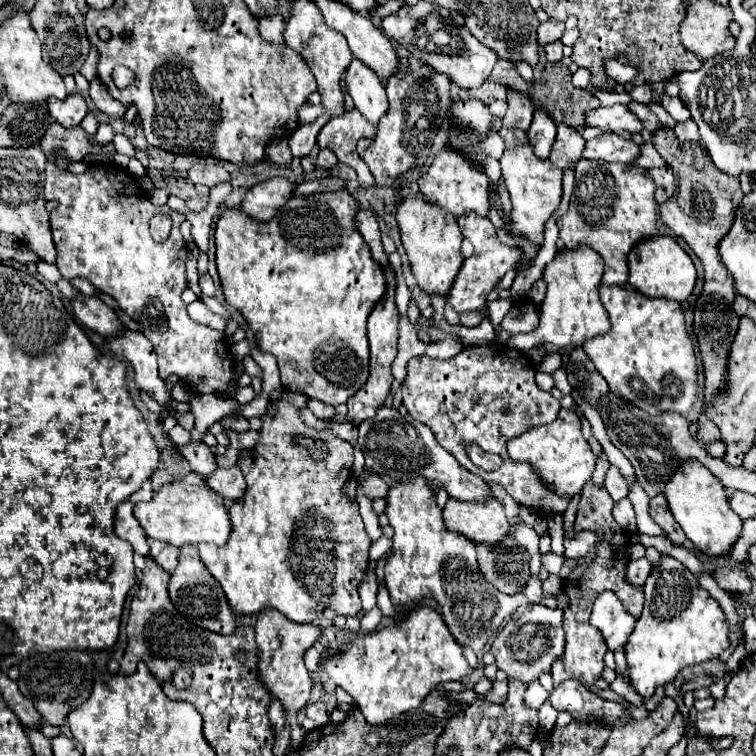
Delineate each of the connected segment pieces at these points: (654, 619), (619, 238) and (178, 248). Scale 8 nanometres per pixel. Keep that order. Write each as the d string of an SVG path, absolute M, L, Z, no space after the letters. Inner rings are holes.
M664 557L644 583L644 611L626 643L632 689L648 699L658 687L674 683L684 667L716 659L728 647L728 623L718 601L698 585L698 579L680 561Z
M580 159L576 165L576 183L574 193L570 199L568 213L558 219L560 229L560 241L566 249L576 247L590 247L596 253L600 253L606 271L602 277L602 285L616 285L616 287L628 287L628 253L644 239L656 235L656 221L658 221L658 205L654 201L654 189L652 179L646 175L646 169L640 169L636 165L626 163L604 163L604 161L588 161Z
M46 163L46 199L54 199L58 205L50 213L50 227L54 243L58 249L58 269L62 277L84 277L96 289L116 299L116 303L134 319L138 319L142 333L154 345L158 355L158 375L166 379L168 375L178 375L194 393L226 393L236 395L240 373L234 371L234 357L228 349L222 331L200 325L192 321L186 313L186 303L180 299L186 289L186 241L180 235L180 223L186 219L184 213L172 211L168 205L156 207L144 195L140 195L138 183L124 171L106 171L106 167L90 167L84 175L70 175L60 171L56 165ZM156 213L168 213L172 217L172 233L164 243L156 243L148 231L148 221Z

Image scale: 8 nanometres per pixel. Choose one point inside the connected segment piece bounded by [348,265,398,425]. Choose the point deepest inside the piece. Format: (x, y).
(383, 324)

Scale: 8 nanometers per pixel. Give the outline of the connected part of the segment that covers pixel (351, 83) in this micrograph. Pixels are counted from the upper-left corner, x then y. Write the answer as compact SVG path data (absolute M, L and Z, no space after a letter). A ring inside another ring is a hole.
M352 59L346 71L346 83L346 89L354 99L354 107L364 115L366 121L378 125L380 117L388 111L386 89L380 77L376 77L376 73L372 73L372 69L368 69L362 61Z

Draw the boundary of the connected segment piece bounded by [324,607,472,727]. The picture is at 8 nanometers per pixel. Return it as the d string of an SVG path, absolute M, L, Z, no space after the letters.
M418 607L414 609L404 621L394 623L382 631L376 633L358 633L354 639L354 645L344 645L338 655L332 655L324 661L324 671L328 677L342 687L356 703L360 713L364 715L366 723L374 727L388 725L402 713L408 713L422 705L422 701L440 685L446 681L462 681L462 677L472 673L472 667L466 663L460 645L456 645L454 637L448 633L448 627L444 621L440 621L440 613L432 607Z

